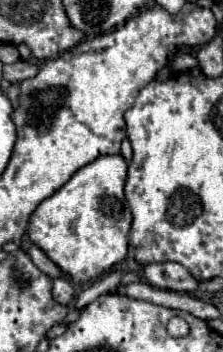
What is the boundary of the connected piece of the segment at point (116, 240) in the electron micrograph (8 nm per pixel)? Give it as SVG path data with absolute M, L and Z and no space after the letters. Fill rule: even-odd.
M102 155L90 165L76 171L70 181L60 187L52 197L44 199L30 217L28 237L30 241L40 247L64 273L68 273L76 281L90 281L112 265L120 263L128 251L128 233L132 225L130 207L124 197L124 183L126 183L128 163L122 155Z

